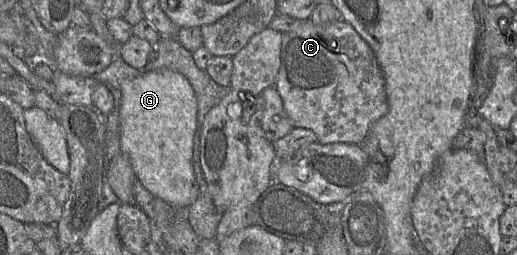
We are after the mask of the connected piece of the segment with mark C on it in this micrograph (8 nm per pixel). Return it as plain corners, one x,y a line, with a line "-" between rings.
296,19
293,27
282,33
280,67
273,86
283,100
293,127
312,130
320,144
360,144
371,126
388,110
385,80
374,52
357,31
343,20
315,24
310,19

